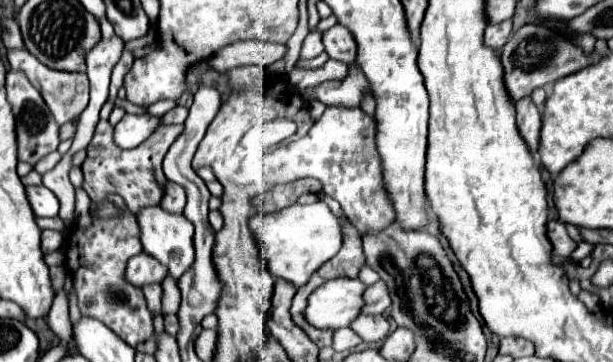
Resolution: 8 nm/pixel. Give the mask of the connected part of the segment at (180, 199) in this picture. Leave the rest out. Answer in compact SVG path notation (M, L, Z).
M168 182L168 184L166 184L164 198L162 198L160 206L162 206L164 210L170 210L172 214L182 214L184 204L186 204L186 194L184 194L182 186Z

